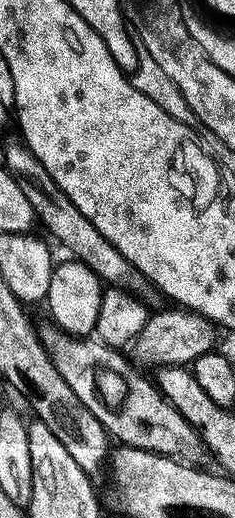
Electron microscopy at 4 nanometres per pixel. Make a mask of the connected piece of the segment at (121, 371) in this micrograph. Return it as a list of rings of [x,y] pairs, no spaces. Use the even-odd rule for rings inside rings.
[[[47,325],[46,328],[43,326],[40,334],[42,343],[52,357],[60,377],[64,377],[64,381],[68,381],[72,393],[76,393],[76,397],[80,397],[80,401],[89,409],[92,417],[96,417],[96,421],[100,421],[100,425],[104,425],[111,440],[128,441],[129,446],[141,451],[153,451],[155,455],[169,455],[172,459],[185,461],[190,465],[202,465],[205,464],[202,463],[205,459],[211,458],[211,451],[204,444],[201,434],[177,411],[151,380],[149,383],[144,376],[138,375],[137,369],[122,356],[125,354],[121,350],[107,347],[101,341],[66,335],[53,325]]]

